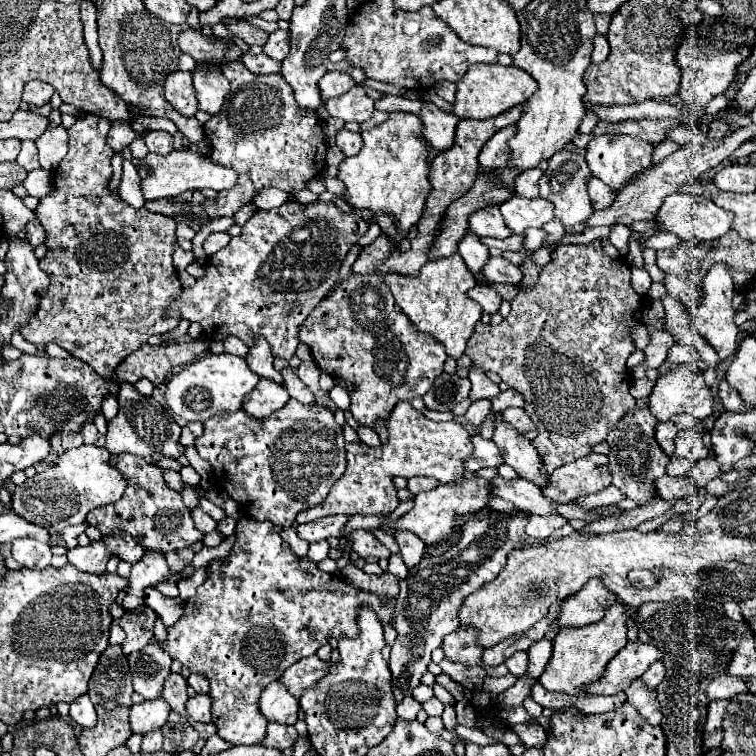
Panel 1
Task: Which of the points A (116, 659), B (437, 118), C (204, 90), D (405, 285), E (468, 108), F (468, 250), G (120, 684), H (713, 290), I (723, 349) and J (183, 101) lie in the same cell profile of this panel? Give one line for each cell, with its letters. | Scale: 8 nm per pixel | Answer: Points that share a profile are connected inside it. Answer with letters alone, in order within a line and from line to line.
A G
B
C
D
E
F
H I
J

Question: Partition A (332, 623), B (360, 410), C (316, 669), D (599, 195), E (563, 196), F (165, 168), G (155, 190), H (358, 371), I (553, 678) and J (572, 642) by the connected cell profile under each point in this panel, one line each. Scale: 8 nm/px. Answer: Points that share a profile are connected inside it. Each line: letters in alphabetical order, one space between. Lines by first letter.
A
B H
C
D
E
F G
I J

